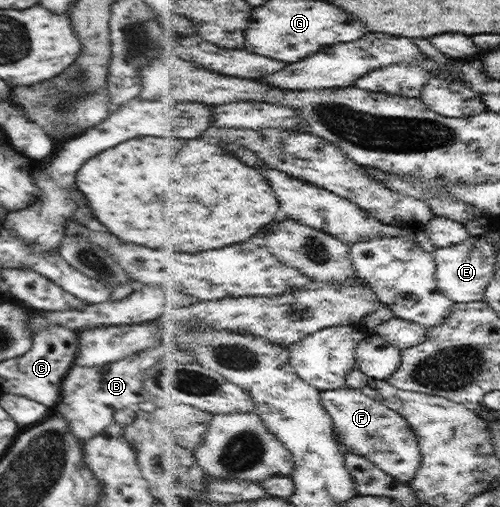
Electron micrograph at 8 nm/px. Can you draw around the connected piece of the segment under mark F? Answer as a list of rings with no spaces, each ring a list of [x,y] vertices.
[[[353,388],[330,389],[322,392],[322,400],[334,418],[343,448],[363,454],[402,482],[411,483],[422,468],[424,453],[418,433],[401,412]]]

